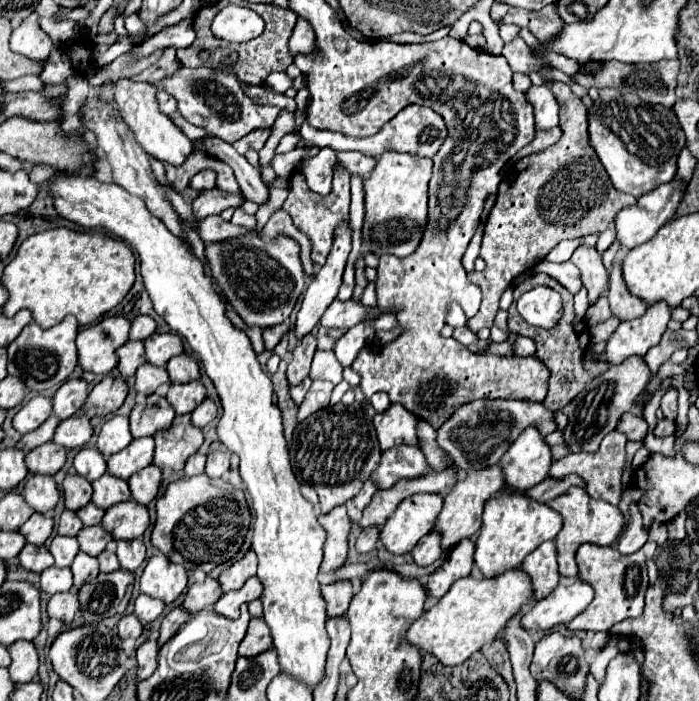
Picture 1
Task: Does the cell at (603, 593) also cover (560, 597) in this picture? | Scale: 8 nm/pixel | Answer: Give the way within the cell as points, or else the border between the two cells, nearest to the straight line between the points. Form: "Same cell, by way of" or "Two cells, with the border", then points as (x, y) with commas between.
Two cells, with the border (567, 625), (572, 619), (575, 619), (580, 613), (584, 612), (584, 609), (590, 605), (594, 596), (594, 590), (591, 588), (591, 585), (578, 578)

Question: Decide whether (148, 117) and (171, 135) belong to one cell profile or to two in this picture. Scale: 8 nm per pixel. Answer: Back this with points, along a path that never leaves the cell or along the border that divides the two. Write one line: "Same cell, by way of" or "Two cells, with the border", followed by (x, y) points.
Same cell, by way of (160, 124)

